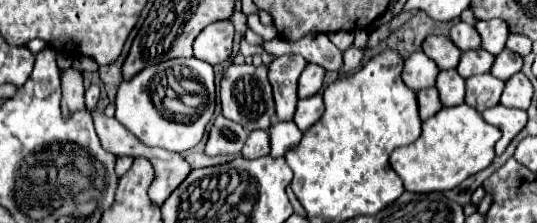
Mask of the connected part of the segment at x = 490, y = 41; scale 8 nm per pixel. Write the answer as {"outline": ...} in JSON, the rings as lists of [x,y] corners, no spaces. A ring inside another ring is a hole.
{"outline":[[[480,20],[476,24],[476,30],[482,36],[482,48],[484,50],[488,50],[494,56],[504,50],[506,38],[510,34],[506,22],[500,22],[500,20],[488,20],[488,22],[484,22],[484,20]]]}

